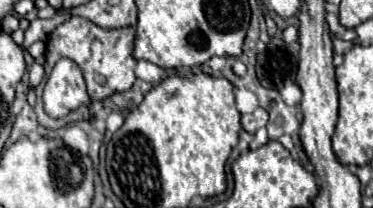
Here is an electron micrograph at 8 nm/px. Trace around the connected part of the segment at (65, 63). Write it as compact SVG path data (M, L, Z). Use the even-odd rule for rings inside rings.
M60 58L44 86L44 110L50 118L64 118L90 102L80 68L70 58Z

